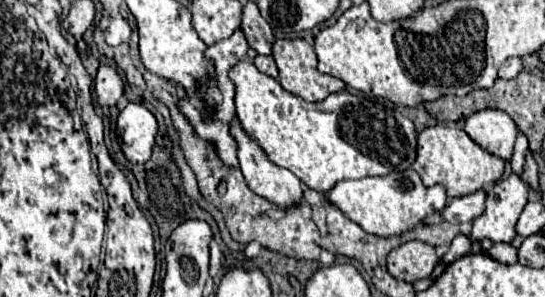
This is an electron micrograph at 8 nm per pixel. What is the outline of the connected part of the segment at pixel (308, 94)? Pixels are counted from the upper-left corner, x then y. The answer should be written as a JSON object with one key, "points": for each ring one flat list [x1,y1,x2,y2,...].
{"points":[[283,38,283,40,275,40,271,50,273,50,273,58,277,62,279,82,281,82,281,86,287,92,291,92,295,96,301,96,303,100,309,100,309,102,319,102,319,100,325,100,329,94,339,92,339,90,345,88,345,84,339,78,333,78,329,74,321,74,317,70,315,50,303,38]]}

